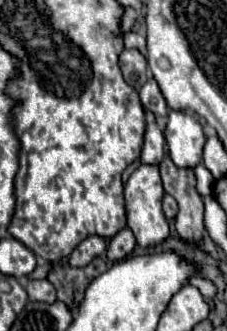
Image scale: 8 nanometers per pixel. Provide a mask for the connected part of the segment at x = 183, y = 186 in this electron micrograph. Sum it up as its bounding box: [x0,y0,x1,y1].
[159,155,203,241]

